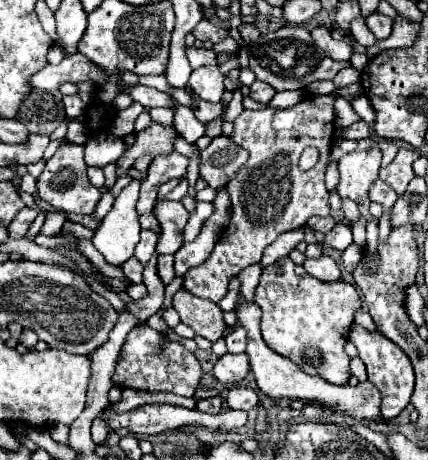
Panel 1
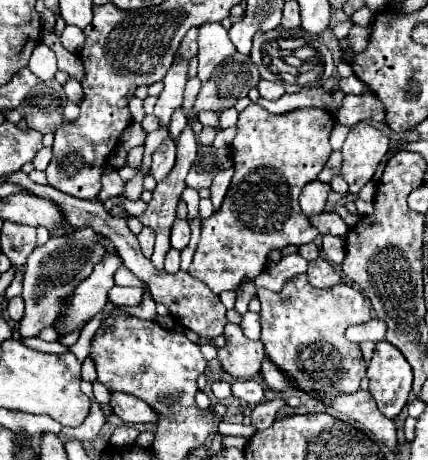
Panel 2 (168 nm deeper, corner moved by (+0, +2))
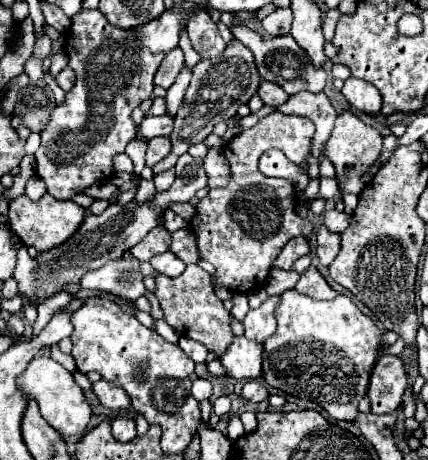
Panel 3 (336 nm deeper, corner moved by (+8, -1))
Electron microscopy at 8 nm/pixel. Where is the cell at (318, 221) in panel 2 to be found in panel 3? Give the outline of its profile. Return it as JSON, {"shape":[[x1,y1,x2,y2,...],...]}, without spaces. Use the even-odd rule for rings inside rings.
{"shape":[[330,209,324,213,324,225,332,233,342,233,348,227,348,223,350,223,350,215,346,215,344,211]]}

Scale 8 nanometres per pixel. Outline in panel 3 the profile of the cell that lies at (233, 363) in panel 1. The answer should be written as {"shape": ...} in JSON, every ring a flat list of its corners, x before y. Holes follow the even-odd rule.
{"shape":[[234,337,232,345,220,355,226,375,234,379,256,379,262,375,262,345,246,337]]}

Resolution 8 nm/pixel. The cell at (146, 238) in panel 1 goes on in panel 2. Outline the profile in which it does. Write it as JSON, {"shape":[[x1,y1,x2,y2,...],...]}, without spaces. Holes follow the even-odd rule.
{"shape":[[142,228,140,236,138,236,138,242,142,246,144,256,152,256,152,252,154,252,154,238,156,238,156,234,154,234,152,228]]}

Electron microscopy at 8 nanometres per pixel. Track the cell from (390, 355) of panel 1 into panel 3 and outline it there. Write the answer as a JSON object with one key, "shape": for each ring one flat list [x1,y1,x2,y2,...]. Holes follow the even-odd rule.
{"shape":[[380,355,368,383,370,411,376,415,386,415,398,409,402,395,408,387,405,364,396,355]]}

